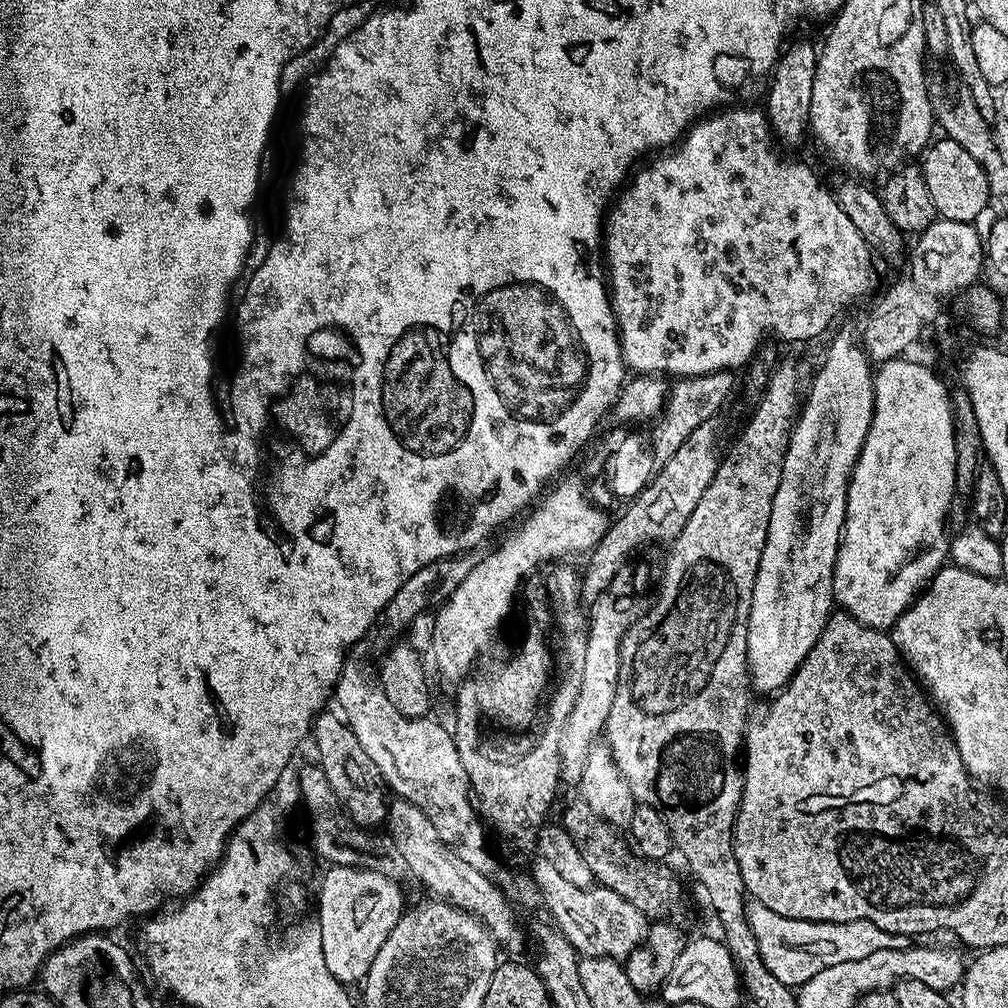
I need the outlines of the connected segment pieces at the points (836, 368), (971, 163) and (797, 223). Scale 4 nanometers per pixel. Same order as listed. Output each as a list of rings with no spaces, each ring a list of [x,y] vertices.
[[[848,332],[838,333],[824,356],[824,365],[812,380],[812,389],[809,392],[807,389],[806,399],[792,426],[778,494],[774,494],[774,506],[770,510],[770,530],[754,582],[748,627],[748,674],[755,691],[757,688],[760,692],[775,694],[791,680],[806,654],[810,654],[814,642],[818,642],[834,611],[834,566],[840,549],[840,534],[844,531],[848,483],[870,430],[875,397],[874,368],[863,343]]]
[[[947,138],[933,139],[922,153],[923,160],[922,171],[926,190],[930,190],[930,198],[934,198],[937,213],[954,214],[958,222],[967,224],[979,221],[978,218],[983,214],[984,207],[990,204],[984,168],[962,146]]]
[[[728,106],[697,119],[675,146],[657,155],[660,157],[650,161],[645,168],[640,166],[635,169],[634,175],[615,197],[607,213],[606,223],[602,228],[606,283],[610,289],[612,312],[616,316],[616,330],[620,333],[620,353],[625,365],[633,373],[679,378],[726,372],[740,367],[743,369],[757,355],[763,336],[773,332],[780,340],[812,340],[815,336],[822,335],[847,308],[866,299],[876,284],[876,272],[872,269],[874,253],[862,234],[858,234],[854,222],[846,218],[846,210],[838,206],[833,189],[827,188],[816,177],[816,172],[810,165],[799,164],[796,160],[780,160],[776,153],[778,144],[773,137],[772,127],[768,124],[767,115],[761,109],[759,112],[752,107],[756,106]]]

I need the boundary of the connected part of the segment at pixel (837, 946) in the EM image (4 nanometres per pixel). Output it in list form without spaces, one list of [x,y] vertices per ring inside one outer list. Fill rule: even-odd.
[[[755,902],[749,903],[746,911],[748,925],[758,942],[758,950],[764,959],[764,965],[770,974],[783,981],[803,982],[826,970],[826,966],[838,966],[838,962],[861,960],[866,958],[866,954],[874,954],[874,950],[902,950],[910,944],[909,937],[893,936],[892,933],[865,920],[831,924],[782,918],[774,914],[774,910],[766,910],[766,906]]]

